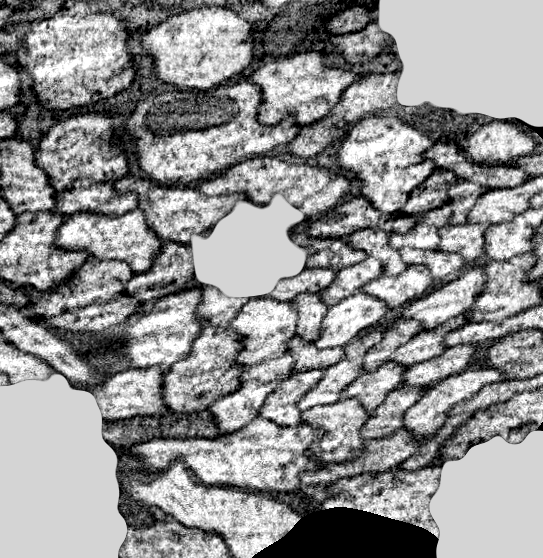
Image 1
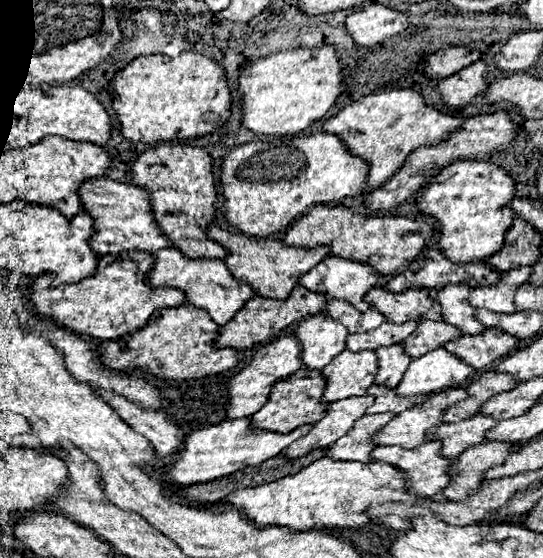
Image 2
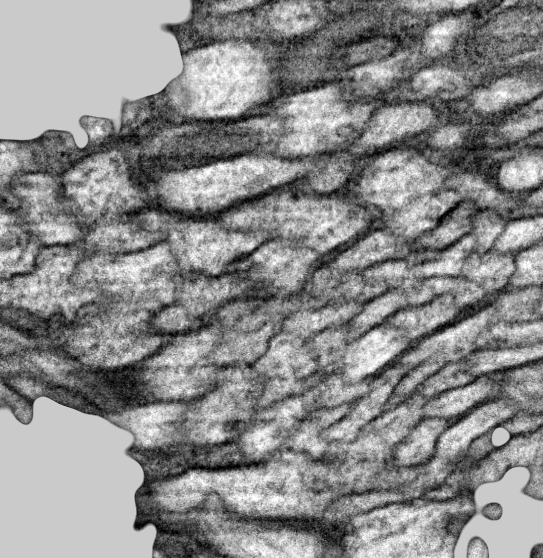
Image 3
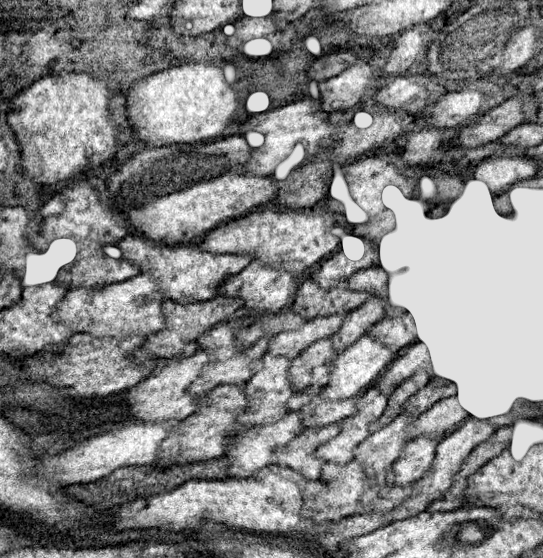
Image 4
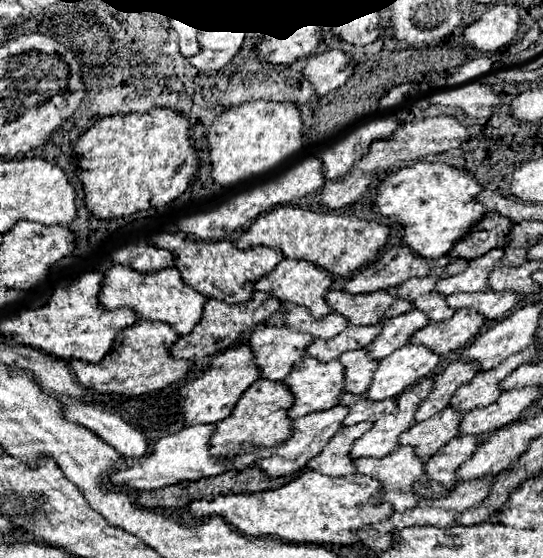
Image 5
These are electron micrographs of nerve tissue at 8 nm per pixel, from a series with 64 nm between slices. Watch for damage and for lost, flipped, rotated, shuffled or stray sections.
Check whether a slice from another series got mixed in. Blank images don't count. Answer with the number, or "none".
none

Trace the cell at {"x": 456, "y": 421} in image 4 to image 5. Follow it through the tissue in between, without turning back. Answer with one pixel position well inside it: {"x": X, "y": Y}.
{"x": 485, "y": 421}

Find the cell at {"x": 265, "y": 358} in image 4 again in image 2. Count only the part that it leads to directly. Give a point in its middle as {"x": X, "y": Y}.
{"x": 353, "y": 373}

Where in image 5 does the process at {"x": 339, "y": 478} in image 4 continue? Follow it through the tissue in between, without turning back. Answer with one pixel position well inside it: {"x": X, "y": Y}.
{"x": 398, "y": 473}

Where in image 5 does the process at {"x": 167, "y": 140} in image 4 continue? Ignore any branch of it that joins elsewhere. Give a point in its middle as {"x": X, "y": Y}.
{"x": 256, "y": 146}

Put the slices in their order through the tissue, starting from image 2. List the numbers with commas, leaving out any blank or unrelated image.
2, 5, 1, 3, 4

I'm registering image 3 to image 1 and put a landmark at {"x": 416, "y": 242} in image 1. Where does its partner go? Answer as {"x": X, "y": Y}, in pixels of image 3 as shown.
{"x": 448, "y": 269}

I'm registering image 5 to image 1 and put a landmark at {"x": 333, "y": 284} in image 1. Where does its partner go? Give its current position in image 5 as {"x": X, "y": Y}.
{"x": 372, "y": 345}

